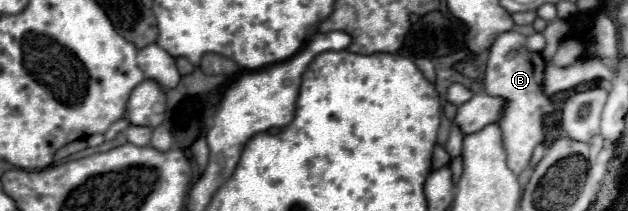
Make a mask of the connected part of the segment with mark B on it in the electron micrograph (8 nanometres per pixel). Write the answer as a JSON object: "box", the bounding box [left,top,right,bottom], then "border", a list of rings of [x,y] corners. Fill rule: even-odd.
{"box":[484,32,552,176],"border":[[[502,32],[488,56],[484,90],[490,96],[504,96],[508,100],[508,108],[504,108],[504,116],[500,118],[498,126],[502,130],[504,150],[508,154],[508,168],[518,176],[530,162],[534,148],[544,140],[544,114],[552,112],[552,102],[542,88],[544,80],[544,60],[536,52],[520,52],[520,56],[508,56],[512,48],[520,48],[524,44],[524,36],[518,32]]]}

